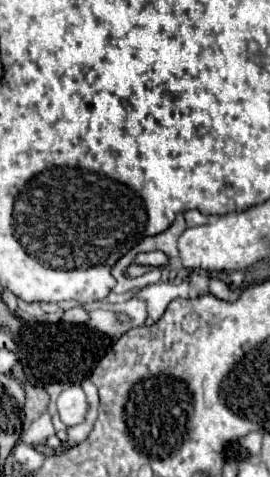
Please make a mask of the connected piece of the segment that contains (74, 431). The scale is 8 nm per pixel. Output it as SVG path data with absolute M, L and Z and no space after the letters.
M86 379L82 383L82 389L84 389L84 393L88 397L89 409L82 425L76 425L76 427L70 427L68 429L68 443L70 445L78 445L80 441L84 441L88 437L88 433L92 431L93 425L98 417L99 396L96 387L94 387L94 383L90 379Z

